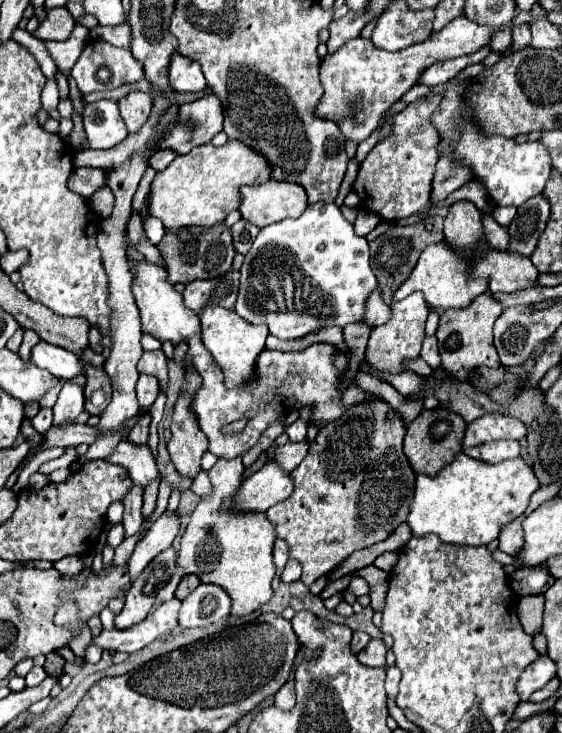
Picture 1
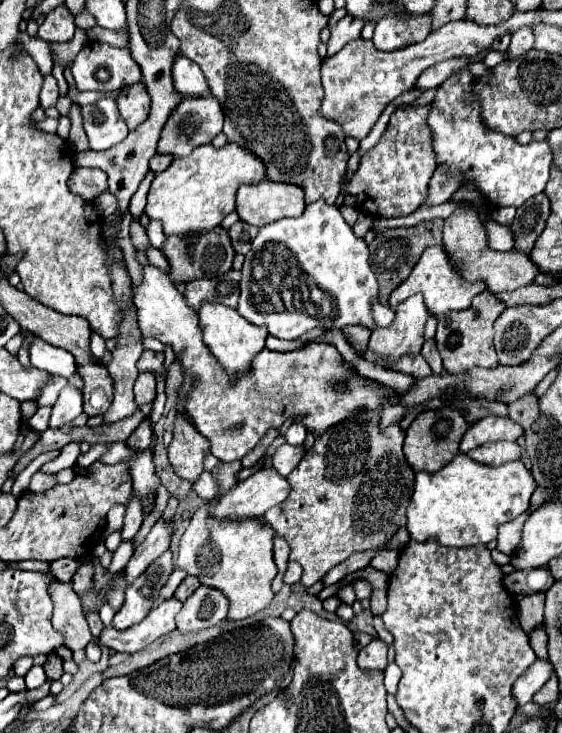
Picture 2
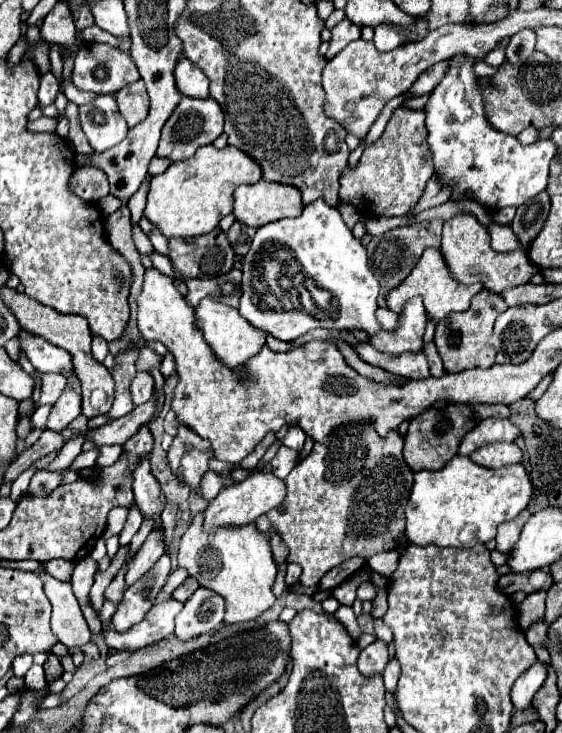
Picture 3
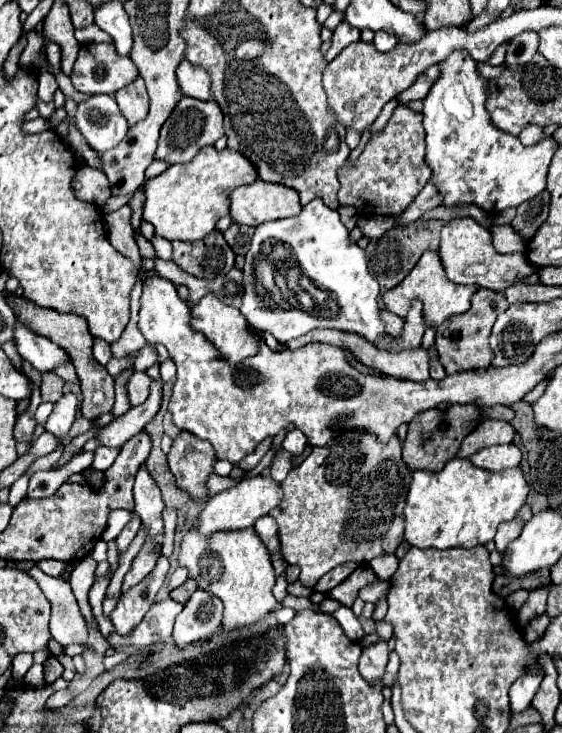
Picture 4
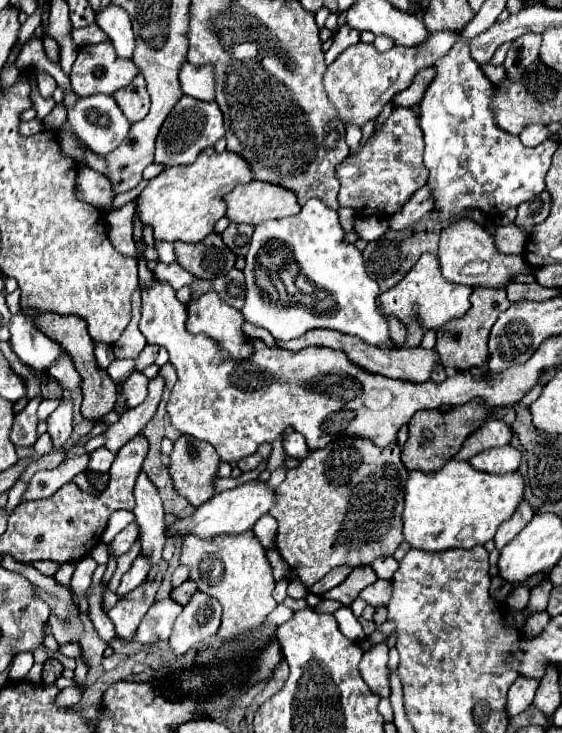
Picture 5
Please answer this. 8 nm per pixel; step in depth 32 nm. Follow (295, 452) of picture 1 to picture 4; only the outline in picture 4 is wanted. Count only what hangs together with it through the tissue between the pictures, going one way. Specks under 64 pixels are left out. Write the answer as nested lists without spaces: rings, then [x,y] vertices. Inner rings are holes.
[[[284,448],[278,452],[278,456],[274,458],[272,468],[270,468],[270,474],[272,474],[272,478],[276,478],[276,482],[282,482],[288,476],[288,472],[292,470],[292,458],[294,458],[294,454],[290,454]]]

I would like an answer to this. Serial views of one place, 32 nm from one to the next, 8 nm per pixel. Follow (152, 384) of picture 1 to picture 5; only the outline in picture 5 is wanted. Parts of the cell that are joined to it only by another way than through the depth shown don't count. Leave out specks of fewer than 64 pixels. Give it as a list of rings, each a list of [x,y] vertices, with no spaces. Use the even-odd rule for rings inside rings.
[[[132,372],[132,376],[124,382],[124,398],[126,398],[126,404],[128,408],[134,408],[138,404],[142,404],[148,396],[148,378],[142,374],[142,372]]]

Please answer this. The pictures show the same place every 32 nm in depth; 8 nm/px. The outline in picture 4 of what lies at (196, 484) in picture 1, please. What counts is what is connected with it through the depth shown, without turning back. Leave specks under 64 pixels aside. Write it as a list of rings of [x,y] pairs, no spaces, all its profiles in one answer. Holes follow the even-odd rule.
[[[215,473],[210,474],[206,483],[209,497],[213,497],[221,491],[224,491],[235,485],[236,480],[232,479],[231,477],[221,477],[216,475]]]

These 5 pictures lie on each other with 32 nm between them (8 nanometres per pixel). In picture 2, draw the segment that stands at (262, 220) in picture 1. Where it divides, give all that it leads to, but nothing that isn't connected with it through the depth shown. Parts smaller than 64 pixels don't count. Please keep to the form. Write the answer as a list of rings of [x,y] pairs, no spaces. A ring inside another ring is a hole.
[[[260,182],[238,188],[236,212],[240,220],[258,228],[282,218],[298,218],[306,208],[304,190],[296,184]]]

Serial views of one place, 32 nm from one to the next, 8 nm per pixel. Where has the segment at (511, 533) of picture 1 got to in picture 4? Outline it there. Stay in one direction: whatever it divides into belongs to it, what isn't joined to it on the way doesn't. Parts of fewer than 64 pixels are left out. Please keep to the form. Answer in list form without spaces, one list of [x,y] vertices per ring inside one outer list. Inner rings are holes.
[[[524,506],[524,508],[516,514],[514,520],[500,524],[500,528],[498,528],[498,532],[496,532],[496,538],[494,538],[496,550],[498,550],[498,552],[504,552],[504,550],[520,536],[526,520],[530,520],[530,518],[532,518],[532,512],[530,512],[528,506]]]

